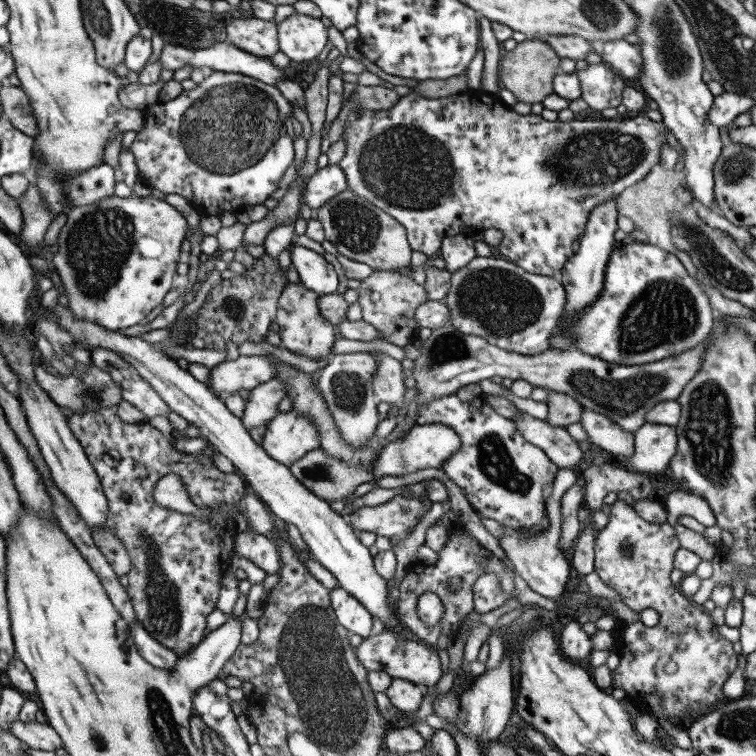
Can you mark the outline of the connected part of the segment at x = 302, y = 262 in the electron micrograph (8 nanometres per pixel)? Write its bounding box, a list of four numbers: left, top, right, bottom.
[290,245,339,295]

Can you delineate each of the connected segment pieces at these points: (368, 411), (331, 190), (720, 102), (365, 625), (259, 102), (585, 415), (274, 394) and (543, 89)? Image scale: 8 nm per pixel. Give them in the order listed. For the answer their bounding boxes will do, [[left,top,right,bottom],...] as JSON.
[[316,352,382,448],[303,164,345,213],[707,92,755,129],[329,588,373,636],[129,72,294,218],[579,408,634,461],[242,379,287,430],[499,38,561,105]]

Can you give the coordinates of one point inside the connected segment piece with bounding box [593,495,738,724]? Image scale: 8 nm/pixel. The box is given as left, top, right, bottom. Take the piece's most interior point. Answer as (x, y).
(683, 659)

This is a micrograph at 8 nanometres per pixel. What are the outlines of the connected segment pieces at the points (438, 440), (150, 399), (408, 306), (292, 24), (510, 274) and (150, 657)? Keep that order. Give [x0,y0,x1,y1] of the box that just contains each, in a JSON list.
[[372,423,460,476],[90,348,168,420],[356,270,428,348],[276,12,328,63],[441,256,565,356],[128,622,178,668]]

